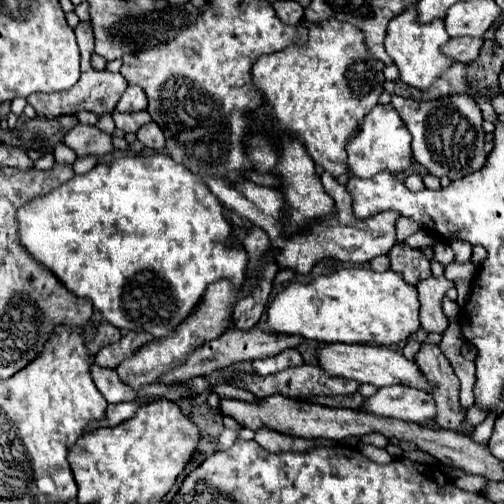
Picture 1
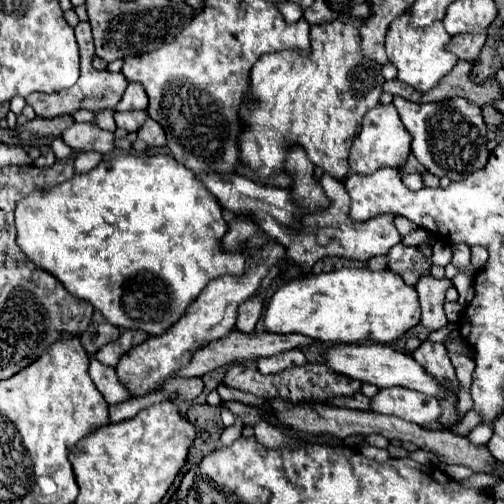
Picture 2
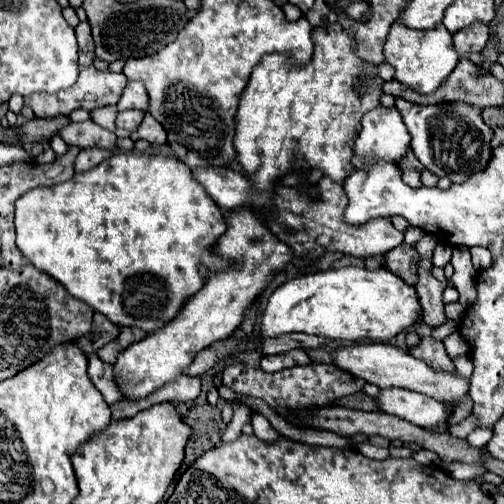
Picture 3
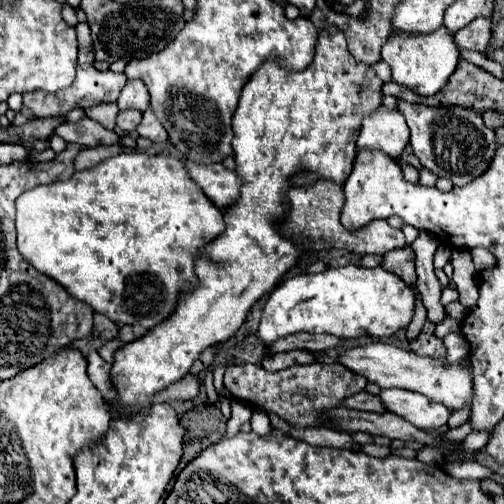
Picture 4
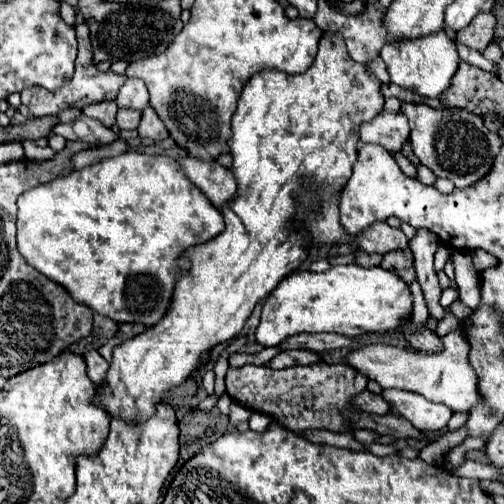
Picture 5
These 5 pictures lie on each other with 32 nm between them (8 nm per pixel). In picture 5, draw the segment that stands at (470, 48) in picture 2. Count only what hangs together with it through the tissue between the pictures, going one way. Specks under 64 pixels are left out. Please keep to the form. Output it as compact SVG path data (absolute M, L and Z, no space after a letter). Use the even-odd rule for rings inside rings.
M492 10L480 12L464 30L456 34L456 40L474 50L484 50L486 44L494 38L494 28L496 28L496 14Z

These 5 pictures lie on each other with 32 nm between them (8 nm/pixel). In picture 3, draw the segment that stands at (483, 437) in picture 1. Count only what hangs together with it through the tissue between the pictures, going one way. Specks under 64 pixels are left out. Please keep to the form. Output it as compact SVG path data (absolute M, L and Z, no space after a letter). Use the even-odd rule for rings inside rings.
M474 428L474 430L468 434L466 442L468 442L472 448L483 448L488 444L490 438L492 438L492 429Z

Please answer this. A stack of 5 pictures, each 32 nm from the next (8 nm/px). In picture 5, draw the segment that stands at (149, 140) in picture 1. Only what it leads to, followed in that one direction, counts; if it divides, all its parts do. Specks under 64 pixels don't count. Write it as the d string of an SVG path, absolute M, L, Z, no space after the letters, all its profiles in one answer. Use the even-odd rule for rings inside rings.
M152 106L142 110L142 120L140 120L140 126L138 126L138 134L142 138L152 138L152 140L168 138L168 130L166 130L164 122L156 116Z

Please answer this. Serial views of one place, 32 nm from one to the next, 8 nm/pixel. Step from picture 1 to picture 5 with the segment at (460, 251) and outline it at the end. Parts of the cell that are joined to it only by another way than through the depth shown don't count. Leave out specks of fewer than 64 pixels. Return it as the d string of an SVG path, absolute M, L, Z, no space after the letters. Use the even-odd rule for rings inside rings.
M456 250L452 254L452 260L456 266L456 286L460 292L460 300L474 310L480 306L482 296L480 296L480 280L472 266L472 256L470 252Z

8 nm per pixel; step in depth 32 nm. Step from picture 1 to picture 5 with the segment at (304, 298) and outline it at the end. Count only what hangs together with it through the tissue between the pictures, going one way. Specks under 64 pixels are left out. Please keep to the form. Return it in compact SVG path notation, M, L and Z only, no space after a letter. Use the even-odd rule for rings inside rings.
M356 264L332 266L326 272L300 270L284 278L264 300L256 342L278 346L286 338L302 332L336 332L360 336L364 332L388 332L400 326L400 318L412 314L412 294L408 286L380 266L362 268Z

